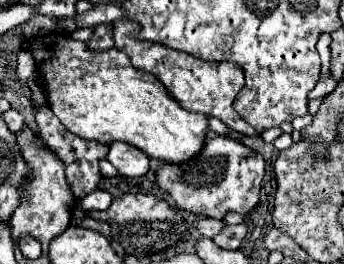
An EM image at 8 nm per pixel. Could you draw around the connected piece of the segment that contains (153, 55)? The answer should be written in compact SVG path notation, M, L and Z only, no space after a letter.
M126 18L114 20L112 22L112 38L114 38L114 48L126 52L130 62L146 72L152 72L170 92L174 100L178 100L186 110L190 112L202 112L206 116L216 116L220 118L228 128L242 132L242 134L256 134L252 126L248 126L238 112L234 110L232 102L236 94L244 88L244 74L242 68L236 62L206 62L200 58L194 58L186 52L172 50L164 44L156 42L140 42L136 40L138 24L130 22Z

